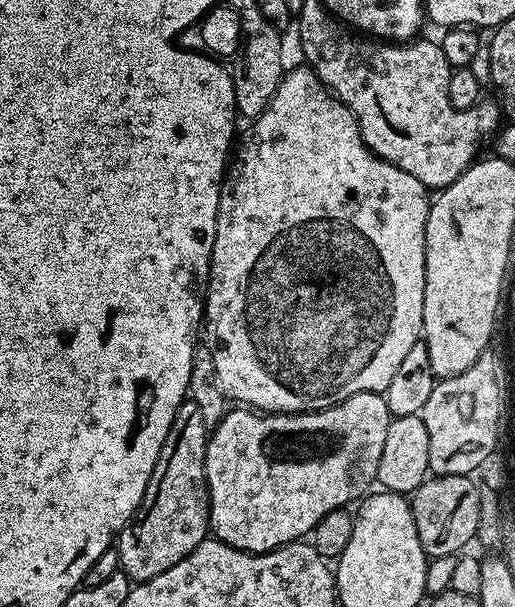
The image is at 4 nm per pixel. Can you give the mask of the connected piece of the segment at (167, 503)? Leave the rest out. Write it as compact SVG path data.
M193 398L183 400L172 426L168 430L168 438L164 438L164 446L160 450L160 458L156 458L156 466L148 478L148 486L144 490L144 498L134 512L134 517L123 526L116 541L118 550L118 567L132 582L141 582L156 578L156 574L164 574L164 570L176 566L180 558L188 558L202 540L207 539L210 532L210 495L206 485L206 441L208 424L202 417L202 408Z

